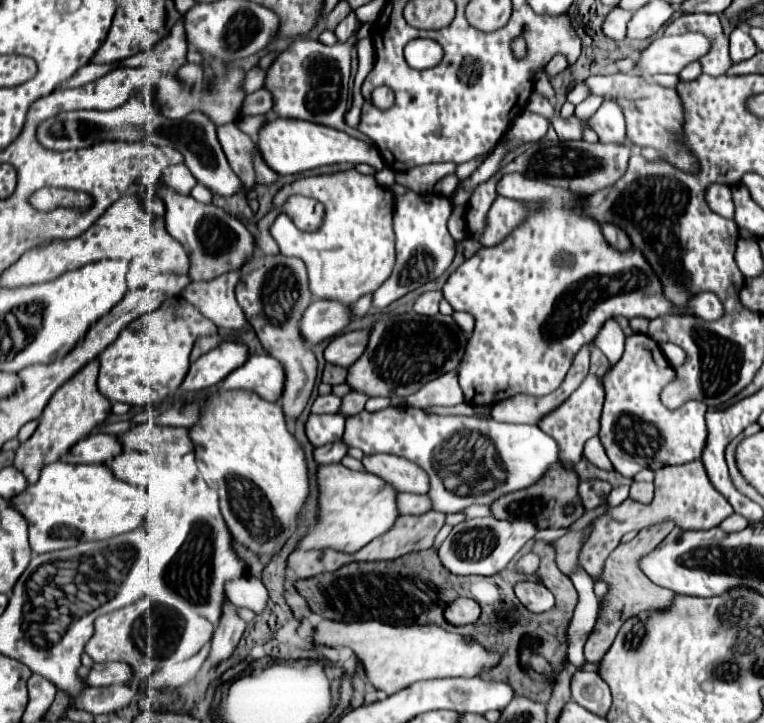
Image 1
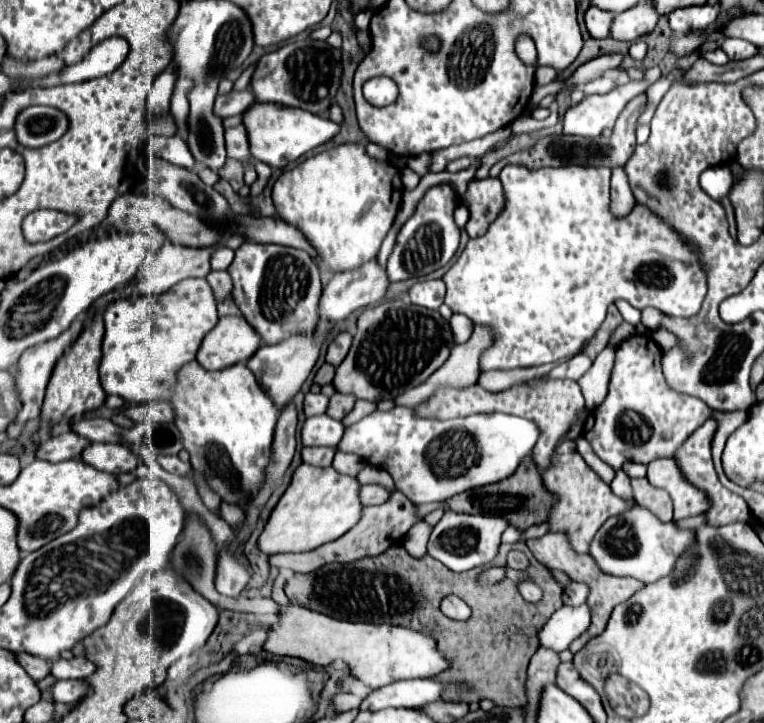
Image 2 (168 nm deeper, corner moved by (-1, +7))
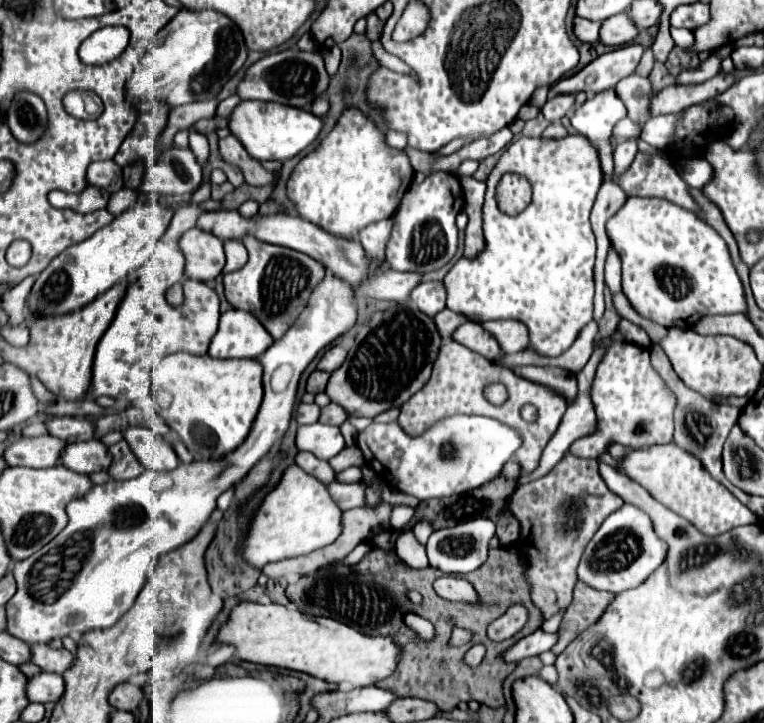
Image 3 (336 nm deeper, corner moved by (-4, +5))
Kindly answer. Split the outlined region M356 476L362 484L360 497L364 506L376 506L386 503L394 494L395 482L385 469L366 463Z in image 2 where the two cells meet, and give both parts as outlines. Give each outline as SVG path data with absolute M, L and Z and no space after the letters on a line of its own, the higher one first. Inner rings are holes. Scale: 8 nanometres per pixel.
M366 463L365 467L359 472L360 473L358 473L356 477L362 485L377 484L383 485L384 487L387 487L387 489L395 490L395 482L385 469L375 467L374 465L371 465L371 463Z
M362 485L360 491L360 497L364 506L376 506L386 503L391 497L391 494L394 494L393 489L387 489L383 485Z

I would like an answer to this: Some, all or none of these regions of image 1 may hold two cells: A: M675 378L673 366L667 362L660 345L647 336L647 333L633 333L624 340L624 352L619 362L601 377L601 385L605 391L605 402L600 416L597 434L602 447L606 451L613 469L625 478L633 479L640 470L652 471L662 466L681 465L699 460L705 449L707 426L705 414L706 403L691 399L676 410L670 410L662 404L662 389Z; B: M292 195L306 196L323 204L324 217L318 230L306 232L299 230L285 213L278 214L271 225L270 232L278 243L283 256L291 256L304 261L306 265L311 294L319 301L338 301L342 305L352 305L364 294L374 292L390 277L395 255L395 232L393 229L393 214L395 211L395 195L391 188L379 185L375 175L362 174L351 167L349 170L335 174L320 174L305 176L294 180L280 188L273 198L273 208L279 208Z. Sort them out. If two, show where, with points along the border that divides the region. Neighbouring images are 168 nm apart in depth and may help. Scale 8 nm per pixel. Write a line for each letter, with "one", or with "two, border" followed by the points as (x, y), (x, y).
A: one
B: one

